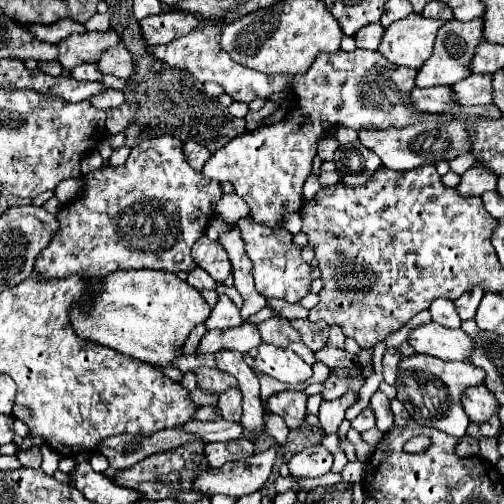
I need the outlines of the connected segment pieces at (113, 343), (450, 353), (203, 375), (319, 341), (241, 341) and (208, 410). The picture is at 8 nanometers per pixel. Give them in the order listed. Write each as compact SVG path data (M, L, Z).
M129 269L107 275L93 283L97 297L93 307L85 313L71 309L73 329L79 337L97 341L111 349L117 349L135 359L153 365L173 365L181 357L181 349L189 333L209 319L211 307L201 293L175 273L153 269Z
M437 323L415 327L409 335L415 353L439 357L443 361L467 361L475 341L461 329L447 329Z
M199 367L199 369L195 369L195 373L197 373L197 379L199 379L199 387L205 389L205 391L211 391L211 393L219 395L229 387L237 387L237 385L233 385L233 377L219 371L219 369Z
M293 319L291 325L301 333L301 339L311 351L319 351L325 347L329 337L329 325L325 321L309 321L309 319Z
M243 323L237 329L223 329L223 331L207 331L207 335L201 339L199 355L217 353L221 349L235 349L241 353L249 353L253 347L259 347L261 335L257 325Z
M211 405L199 407L195 411L193 419L197 419L197 421L217 421L217 419L221 419L221 411L219 411L219 407L211 407Z

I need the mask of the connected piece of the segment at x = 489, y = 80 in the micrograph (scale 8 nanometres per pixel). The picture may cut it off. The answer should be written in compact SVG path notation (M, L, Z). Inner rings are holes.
M477 73L453 85L455 99L461 105L487 105L493 103L493 75Z

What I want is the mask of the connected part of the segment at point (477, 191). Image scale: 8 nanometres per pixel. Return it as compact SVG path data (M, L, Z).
M471 167L461 175L461 183L457 191L463 197L481 197L485 191L497 191L497 177L481 167Z

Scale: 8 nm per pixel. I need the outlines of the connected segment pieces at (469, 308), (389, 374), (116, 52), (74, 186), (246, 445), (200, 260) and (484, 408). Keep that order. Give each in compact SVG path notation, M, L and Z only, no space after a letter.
M475 287L475 289L471 289L469 293L463 293L463 295L455 301L455 307L457 307L457 313L459 313L461 321L475 319L475 313L477 313L477 307L479 307L481 297L483 297L481 287Z
M387 349L383 355L383 373L385 373L385 381L387 383L395 383L397 379L397 369L399 369L399 361L401 361L401 353L399 349Z
M115 45L111 47L105 55L99 59L99 69L105 75L115 75L121 79L131 79L133 77L133 57L125 45Z
M69 179L69 181L61 181L61 185L57 185L55 189L55 197L61 203L69 203L73 201L81 191L81 181L79 179Z
M237 439L227 443L205 443L205 457L211 467L221 467L229 461L245 459L255 453L255 443L249 439Z
M207 237L195 241L195 245L193 245L193 259L217 283L223 283L227 279L229 271L231 271L231 263L229 263L229 257L227 257L225 249L219 243L209 241Z
M485 385L467 389L461 403L471 423L477 423L477 425L489 421L499 411L497 399L493 397L493 393L489 393L489 389L485 389Z

